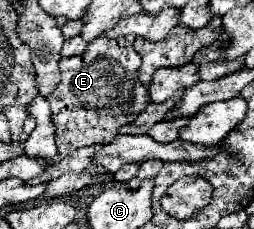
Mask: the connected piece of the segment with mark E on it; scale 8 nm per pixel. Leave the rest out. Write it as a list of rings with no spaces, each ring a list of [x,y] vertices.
[[[96,38],[78,56],[60,60],[60,84],[46,100],[52,106],[52,122],[56,126],[58,156],[70,156],[74,150],[112,142],[118,136],[118,128],[134,122],[134,118],[150,104],[150,92],[138,80],[140,54],[132,42],[136,38]]]

